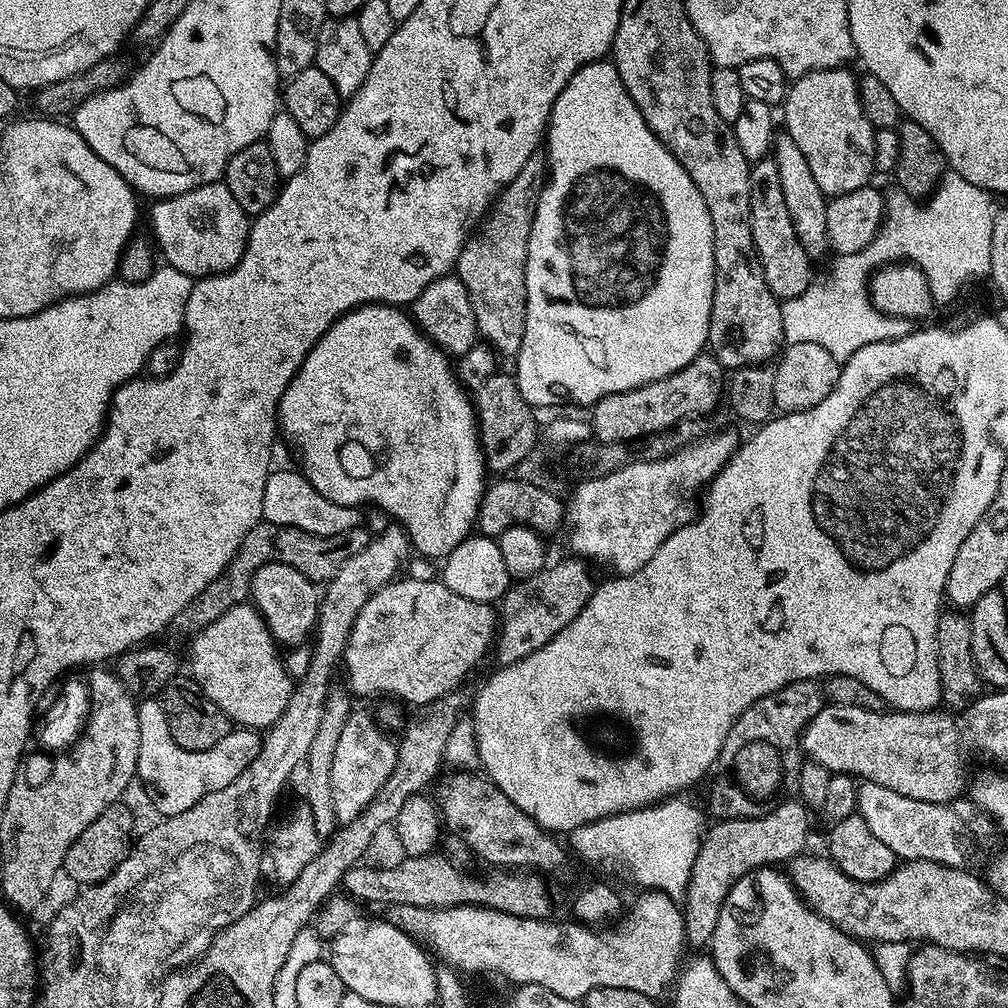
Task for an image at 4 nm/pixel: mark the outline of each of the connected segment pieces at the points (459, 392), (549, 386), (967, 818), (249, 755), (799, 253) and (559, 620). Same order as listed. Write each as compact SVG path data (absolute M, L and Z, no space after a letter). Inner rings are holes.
M363 304L361 308L338 317L330 326L330 330L326 330L326 334L322 334L322 338L312 347L310 354L306 354L302 366L296 371L296 377L292 379L290 386L286 386L280 399L278 428L282 436L300 451L299 467L303 476L312 483L319 494L332 502L352 508L363 506L362 504L377 504L382 511L389 512L396 519L393 521L408 533L411 547L415 551L417 548L422 555L447 558L454 550L454 546L467 540L473 531L486 487L484 450L480 447L478 439L474 400L460 383L449 353L432 343L417 328L416 321L403 307L391 304Z
M607 59L584 64L566 82L562 94L548 115L546 129L546 179L536 197L536 209L530 226L530 242L526 258L526 330L522 346L514 357L516 385L534 410L552 408L555 404L597 404L615 392L629 392L658 378L666 378L686 367L695 356L705 351L710 330L710 310L714 294L714 230L710 216L692 216L692 208L684 208L684 175L686 170L670 154L658 137L646 126L646 118L634 106L634 98L622 86L616 65Z
M869 780L858 787L856 808L866 826L870 826L870 831L904 862L925 860L951 868L968 868L972 855L994 832L993 821L971 799L961 798L950 804L918 802Z
M144 698L136 705L138 722L140 723L140 753L136 763L138 780L148 788L160 788L160 801L156 808L161 817L182 814L182 810L190 810L206 794L214 794L214 790L222 790L258 758L262 736L257 729L233 727L222 742L214 742L210 750L182 750L174 738L170 738L170 730L166 726L164 709L156 698Z
M765 158L753 163L750 168L750 222L754 234L754 246L766 278L766 286L783 302L798 298L802 290L814 283L812 268L814 261L802 250L798 234L794 234L794 222L790 222L790 213L786 211L786 201L782 194L782 181L778 178L778 166L775 159Z
M580 558L549 563L538 574L517 580L503 593L504 609L498 612L498 631L494 641L496 664L513 664L546 646L586 606L594 591L594 579L587 563Z

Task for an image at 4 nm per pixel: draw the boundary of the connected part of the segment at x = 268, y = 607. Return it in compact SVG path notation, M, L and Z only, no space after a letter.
M270 562L254 574L251 603L257 612L264 617L272 638L277 645L300 644L313 635L316 626L316 615L320 612L321 593L316 592L317 585L307 580L294 566L282 562Z

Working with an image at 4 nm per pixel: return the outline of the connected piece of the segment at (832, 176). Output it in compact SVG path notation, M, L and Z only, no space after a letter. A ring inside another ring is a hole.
M841 66L795 77L789 83L782 105L783 131L794 138L794 146L802 150L818 182L818 190L822 190L822 194L829 198L869 187L871 180L868 179L876 172L876 129L862 110L857 73L848 70Z

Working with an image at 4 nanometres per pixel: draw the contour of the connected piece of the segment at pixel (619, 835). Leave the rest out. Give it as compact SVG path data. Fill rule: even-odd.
M669 798L646 808L635 808L632 812L619 812L595 820L573 830L570 840L582 859L592 864L605 864L608 868L621 868L637 884L637 889L655 890L673 898L683 897L694 870L694 860L698 858L700 843L704 841L706 823L703 814L690 801L680 799L684 798Z

